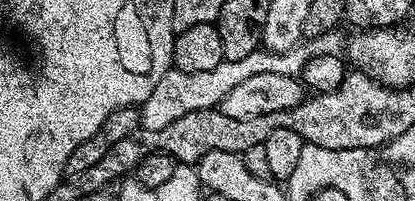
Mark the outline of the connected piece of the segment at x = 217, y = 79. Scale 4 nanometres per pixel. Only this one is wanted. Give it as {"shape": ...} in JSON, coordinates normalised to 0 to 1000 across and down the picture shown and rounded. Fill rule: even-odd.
{"shape":[[[819,149],[790,154],[776,174],[757,174],[737,189],[718,234],[701,239],[689,259],[643,254],[622,244],[614,264],[602,264],[586,284],[586,303],[537,299],[518,343],[499,343],[499,363],[441,363],[424,343],[410,343],[398,378],[364,443],[364,483],[337,517],[340,632],[347,642],[395,642],[400,622],[412,622],[412,602],[431,602],[448,562],[472,552],[499,552],[520,537],[566,443],[566,423],[578,423],[583,403],[595,403],[595,383],[617,383],[624,363],[672,363],[682,383],[723,378],[725,353],[740,323],[740,303],[754,274],[807,274],[824,249],[827,174]]]}

